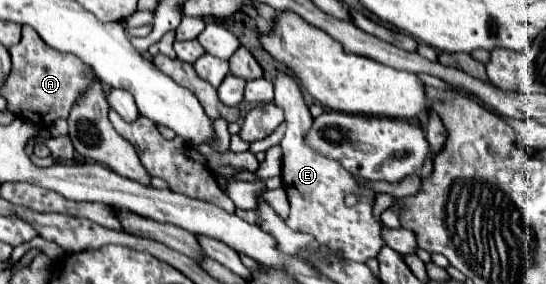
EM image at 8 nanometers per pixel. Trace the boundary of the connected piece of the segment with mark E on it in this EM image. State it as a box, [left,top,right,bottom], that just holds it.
[275,72,383,262]

